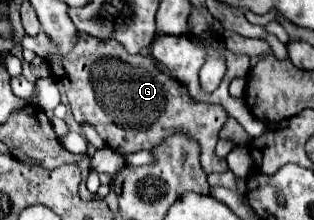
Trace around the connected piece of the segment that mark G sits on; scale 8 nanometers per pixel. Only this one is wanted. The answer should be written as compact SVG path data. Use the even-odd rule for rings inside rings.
M79 35L77 45L73 47L73 51L65 57L65 59L57 59L53 57L49 65L51 65L51 74L56 82L60 83L65 79L65 83L60 83L65 87L67 99L69 99L69 107L73 111L73 117L79 125L89 123L95 127L95 131L99 133L99 137L121 157L129 155L129 153L137 153L141 149L153 149L159 143L163 143L167 137L175 135L175 133L185 133L187 137L195 139L201 147L201 167L205 173L223 173L227 171L227 161L225 159L217 159L215 155L215 145L219 141L219 131L227 121L227 111L221 105L207 105L207 103L193 103L187 95L185 89L175 83L173 79L169 79L169 75L165 75L163 71L159 71L153 63L153 59L149 55L131 55L127 53L117 41L109 39L109 41L101 41L95 37L85 37Z

